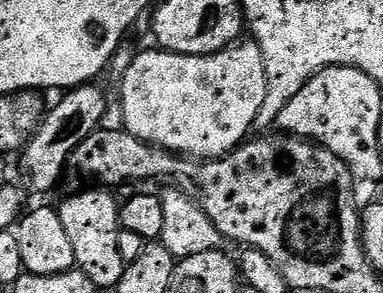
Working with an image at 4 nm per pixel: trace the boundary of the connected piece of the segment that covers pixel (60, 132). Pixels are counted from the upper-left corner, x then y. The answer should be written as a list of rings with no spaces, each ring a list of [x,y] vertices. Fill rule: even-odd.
[[[97,82],[83,83],[65,92],[66,95],[54,108],[45,112],[44,118],[38,124],[37,131],[30,136],[26,146],[22,148],[18,159],[18,171],[23,175],[25,186],[31,192],[50,191],[62,179],[62,173],[71,162],[74,151],[92,132],[107,122],[106,91],[97,87]]]

